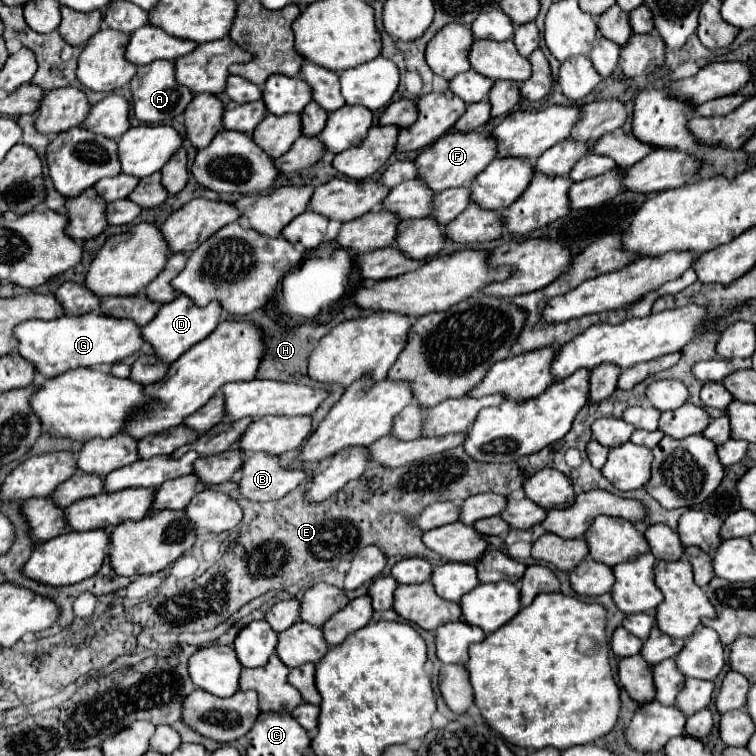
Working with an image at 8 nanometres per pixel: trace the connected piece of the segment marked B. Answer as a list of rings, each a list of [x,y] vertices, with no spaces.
[[[249,454],[241,464],[237,484],[243,498],[269,502],[283,498],[303,478],[305,474],[301,470],[283,470],[279,458],[269,458],[269,454]]]

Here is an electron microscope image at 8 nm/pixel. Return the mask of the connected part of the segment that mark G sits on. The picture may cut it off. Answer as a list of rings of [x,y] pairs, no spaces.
[[[103,314],[61,316],[55,320],[27,320],[13,330],[13,336],[17,340],[17,354],[29,360],[35,366],[35,372],[43,378],[53,378],[53,374],[77,366],[91,368],[99,364],[115,364],[135,354],[145,344],[135,322],[129,322],[125,318],[109,318]]]

